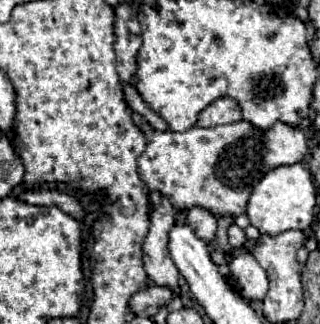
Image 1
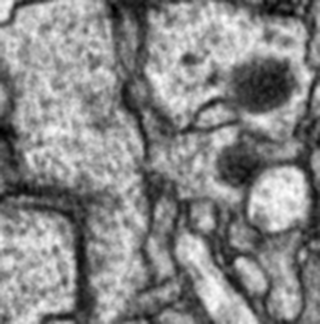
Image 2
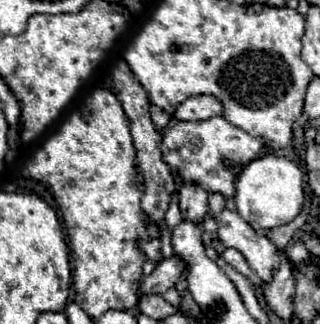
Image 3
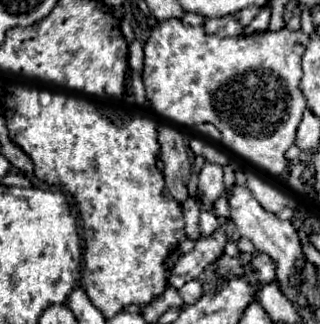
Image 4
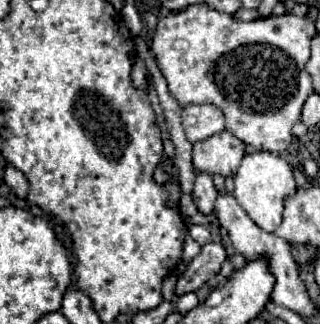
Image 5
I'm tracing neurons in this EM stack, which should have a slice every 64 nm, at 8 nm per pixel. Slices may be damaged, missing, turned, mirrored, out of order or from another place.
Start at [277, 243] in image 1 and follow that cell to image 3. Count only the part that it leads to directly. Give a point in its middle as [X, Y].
[279, 295]

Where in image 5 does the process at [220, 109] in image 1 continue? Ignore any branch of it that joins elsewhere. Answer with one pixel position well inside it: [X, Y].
[199, 122]

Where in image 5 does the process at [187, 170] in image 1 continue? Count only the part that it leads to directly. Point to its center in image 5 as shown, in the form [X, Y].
[221, 155]

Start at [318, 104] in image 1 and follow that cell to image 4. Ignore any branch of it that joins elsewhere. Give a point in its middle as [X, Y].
[310, 130]

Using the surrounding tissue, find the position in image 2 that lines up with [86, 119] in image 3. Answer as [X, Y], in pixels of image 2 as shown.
[104, 134]

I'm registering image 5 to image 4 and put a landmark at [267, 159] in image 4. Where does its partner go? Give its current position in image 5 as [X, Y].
[276, 135]

